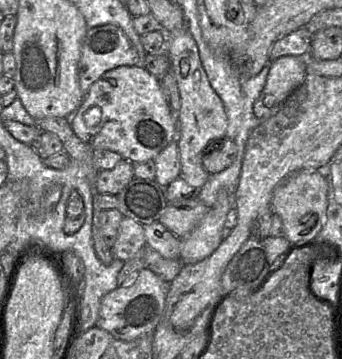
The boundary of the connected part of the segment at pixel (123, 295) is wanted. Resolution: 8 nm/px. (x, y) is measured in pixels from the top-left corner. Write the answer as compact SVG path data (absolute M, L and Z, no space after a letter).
M142 269L127 285L118 286L102 298L96 326L123 341L153 335L165 310L169 285L152 271Z

